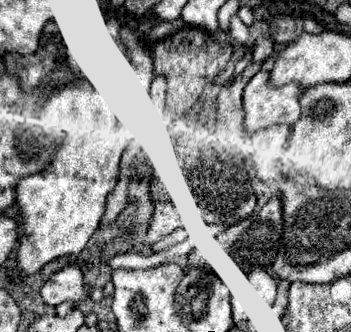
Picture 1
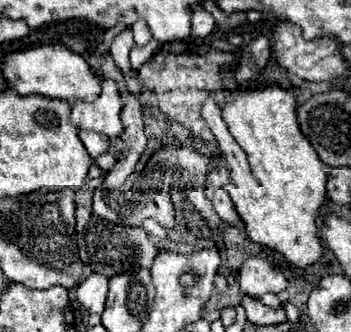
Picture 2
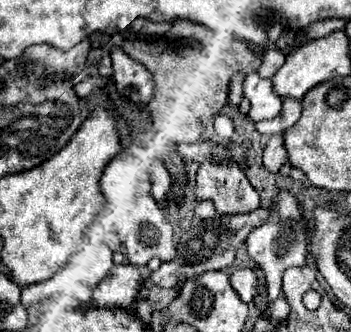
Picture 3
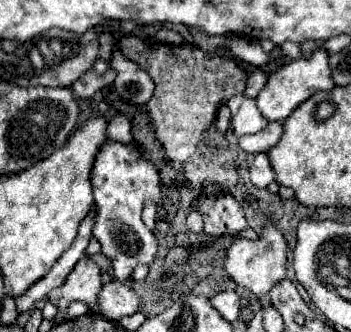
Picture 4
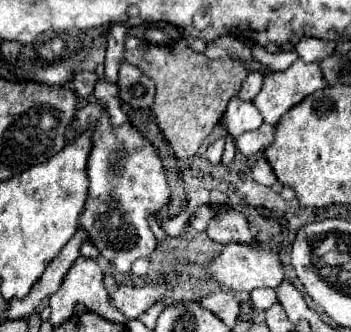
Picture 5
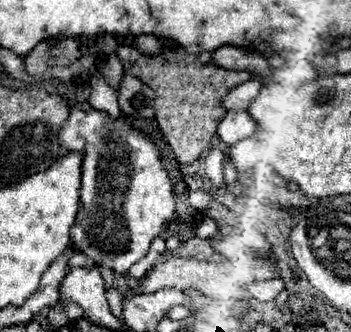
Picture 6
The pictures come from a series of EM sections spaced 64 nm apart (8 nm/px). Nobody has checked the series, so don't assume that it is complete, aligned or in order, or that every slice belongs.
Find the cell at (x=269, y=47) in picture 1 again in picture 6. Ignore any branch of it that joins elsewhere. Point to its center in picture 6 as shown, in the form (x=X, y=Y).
(x=238, y=98)

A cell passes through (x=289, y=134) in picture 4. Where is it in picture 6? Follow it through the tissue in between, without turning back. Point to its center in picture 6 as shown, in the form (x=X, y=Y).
(x=338, y=137)

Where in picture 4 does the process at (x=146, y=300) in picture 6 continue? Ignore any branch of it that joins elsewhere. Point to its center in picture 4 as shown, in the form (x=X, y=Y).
(x=116, y=301)

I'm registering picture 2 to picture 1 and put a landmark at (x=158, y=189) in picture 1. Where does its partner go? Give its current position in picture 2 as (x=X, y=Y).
(x=209, y=182)

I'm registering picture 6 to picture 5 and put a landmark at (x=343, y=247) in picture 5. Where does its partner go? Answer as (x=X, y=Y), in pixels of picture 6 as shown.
(x=345, y=239)

